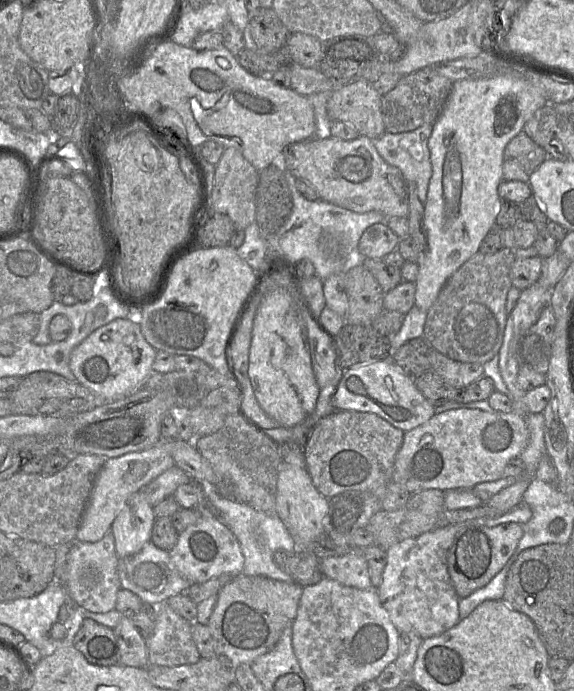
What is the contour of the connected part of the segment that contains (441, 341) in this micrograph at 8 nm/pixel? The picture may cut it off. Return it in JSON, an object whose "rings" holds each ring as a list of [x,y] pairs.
{"rings":[[[509,248],[492,254],[478,251],[448,278],[427,311],[424,325],[424,337],[434,349],[459,362],[480,364],[499,353],[508,318],[505,304],[512,287],[510,272],[516,258]]]}

